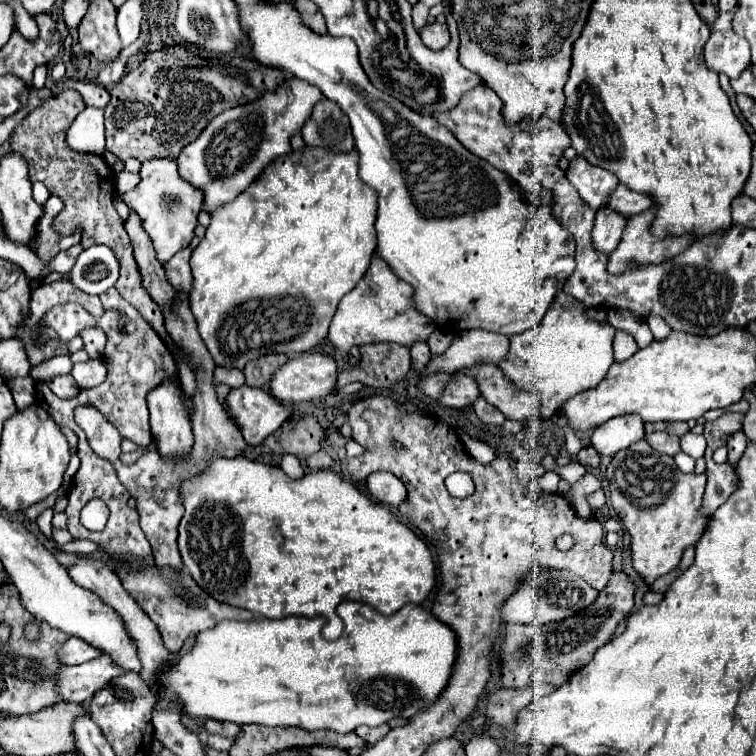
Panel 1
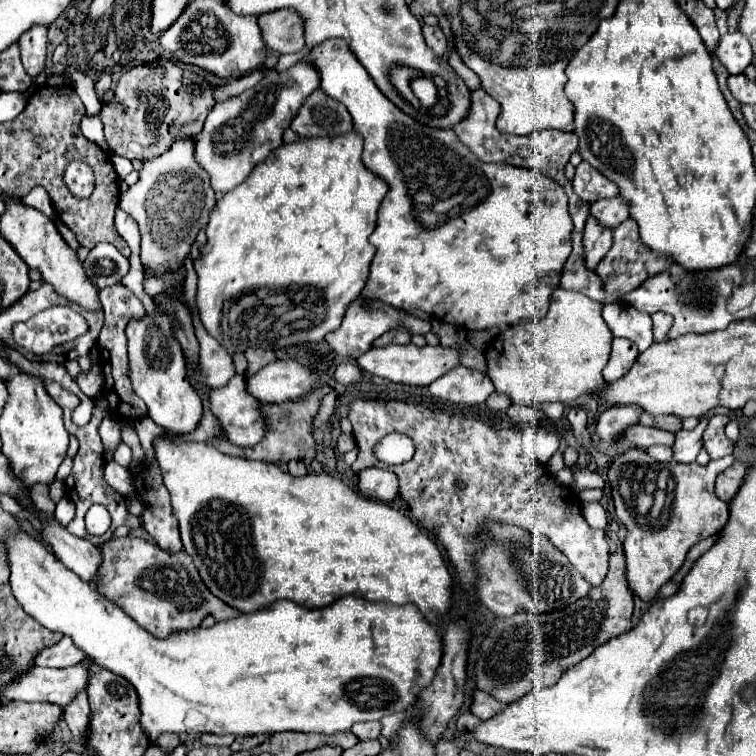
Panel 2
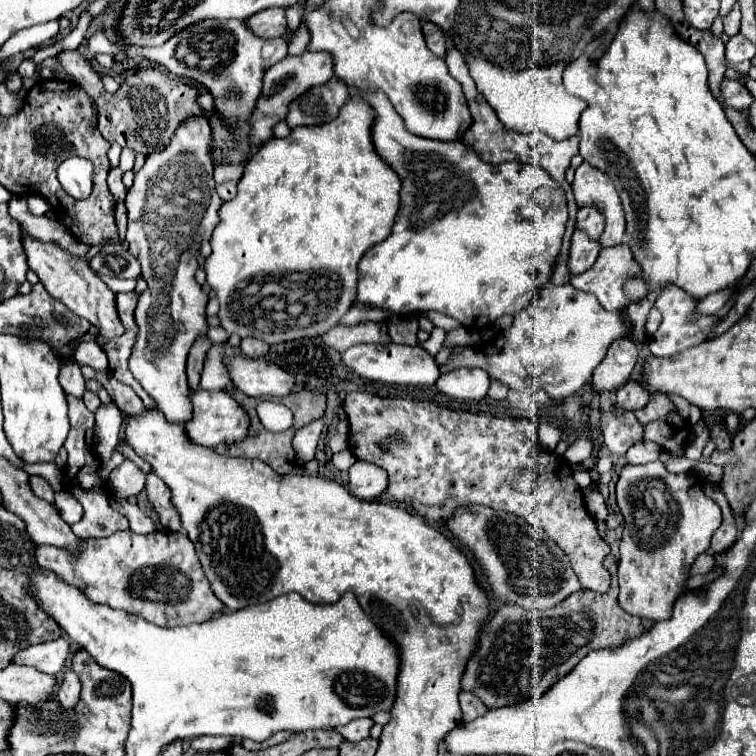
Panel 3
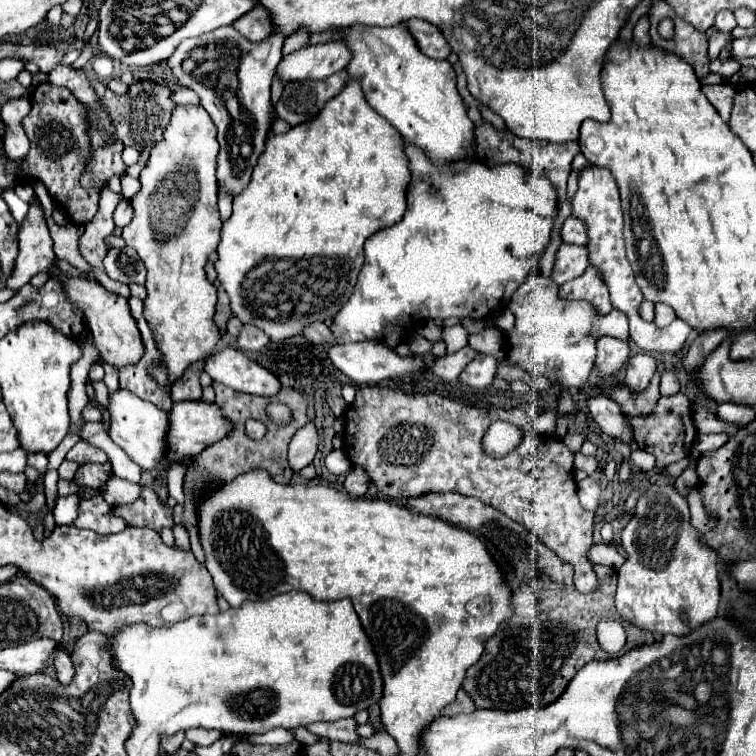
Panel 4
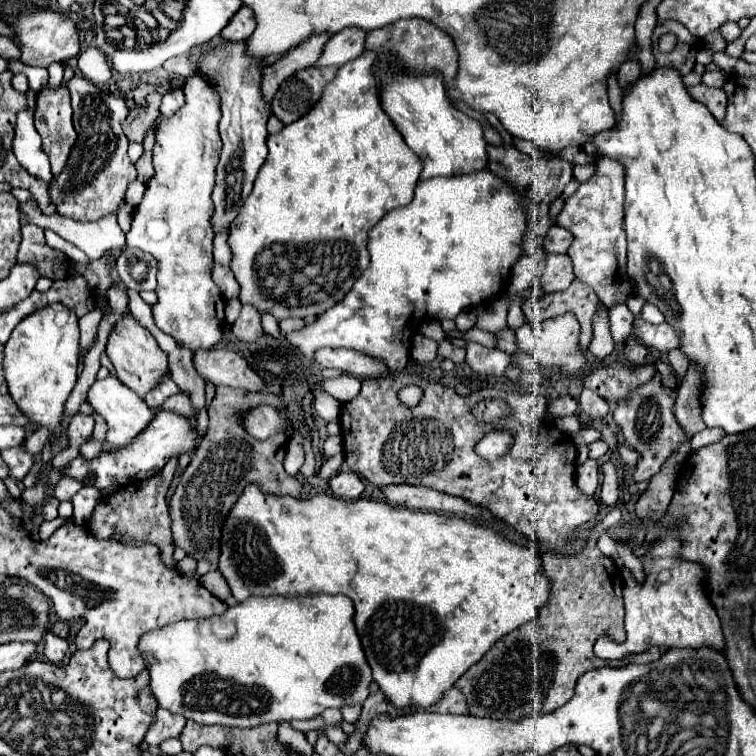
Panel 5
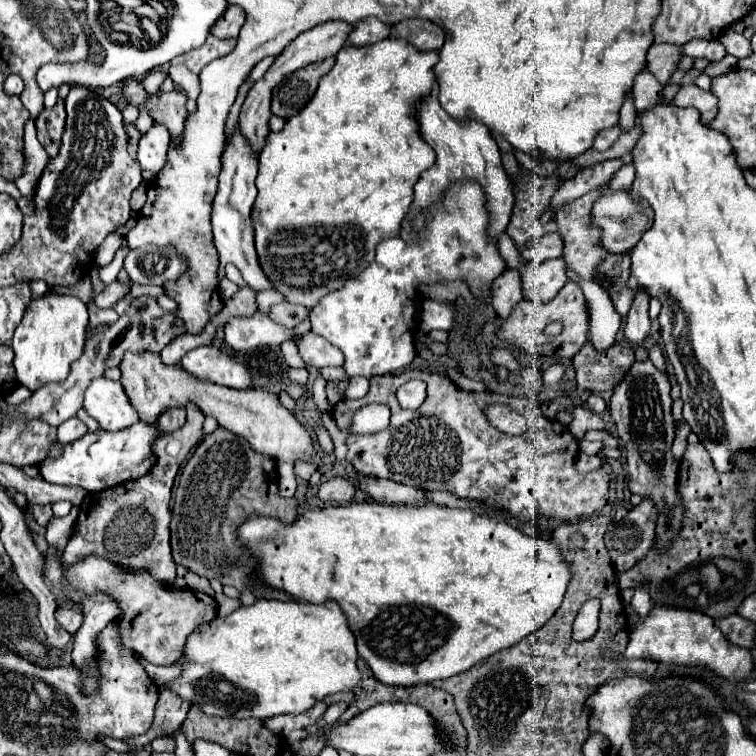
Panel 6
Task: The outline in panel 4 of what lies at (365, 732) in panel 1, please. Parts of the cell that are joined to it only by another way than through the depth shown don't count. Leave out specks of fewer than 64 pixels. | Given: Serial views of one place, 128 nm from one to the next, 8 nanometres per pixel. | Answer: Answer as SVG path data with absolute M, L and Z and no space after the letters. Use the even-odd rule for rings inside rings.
M336 720L332 724L308 724L306 726L312 734L322 736L326 740L340 740L340 742L354 742L358 740L356 734L356 720Z

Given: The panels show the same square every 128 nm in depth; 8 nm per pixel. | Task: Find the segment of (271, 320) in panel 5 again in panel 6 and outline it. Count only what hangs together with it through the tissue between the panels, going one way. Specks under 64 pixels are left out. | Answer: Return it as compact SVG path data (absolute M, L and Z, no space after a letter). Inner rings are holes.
M275 289L265 290L256 294L258 311L265 315L268 315L270 306L284 301L284 296ZM283 342L281 351L287 364L292 368L305 368L305 363L302 360L297 346L294 342Z

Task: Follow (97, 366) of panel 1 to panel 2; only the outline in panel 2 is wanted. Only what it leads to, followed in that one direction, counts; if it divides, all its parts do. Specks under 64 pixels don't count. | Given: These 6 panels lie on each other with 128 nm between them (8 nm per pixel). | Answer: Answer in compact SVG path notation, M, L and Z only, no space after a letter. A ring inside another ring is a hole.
M88 372L88 374L78 374L76 376L76 382L78 382L78 386L80 386L80 390L88 396L88 398L94 398L96 394L100 394L102 392L102 388L104 388L104 380L102 380L102 374L98 372Z

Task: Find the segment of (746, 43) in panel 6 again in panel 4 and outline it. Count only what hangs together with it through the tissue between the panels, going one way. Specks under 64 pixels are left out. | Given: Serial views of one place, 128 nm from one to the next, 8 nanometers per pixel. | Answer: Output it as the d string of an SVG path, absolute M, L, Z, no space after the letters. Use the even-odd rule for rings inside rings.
M724 10L724 12L718 12L716 14L716 20L714 20L714 28L718 32L732 32L736 28L736 20L734 20L734 14Z

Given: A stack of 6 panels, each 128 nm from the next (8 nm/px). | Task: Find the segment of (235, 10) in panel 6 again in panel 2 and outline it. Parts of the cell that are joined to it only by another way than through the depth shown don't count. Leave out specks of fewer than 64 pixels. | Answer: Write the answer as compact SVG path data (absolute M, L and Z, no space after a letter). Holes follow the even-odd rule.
M290 8L258 16L258 26L266 46L278 54L292 54L304 48L302 18Z

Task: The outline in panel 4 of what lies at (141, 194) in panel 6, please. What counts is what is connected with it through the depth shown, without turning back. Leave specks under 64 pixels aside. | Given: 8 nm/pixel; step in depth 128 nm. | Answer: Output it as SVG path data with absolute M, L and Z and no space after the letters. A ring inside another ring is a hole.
M124 176L122 178L122 194L124 194L124 198L130 200L136 190L140 190L140 180L132 178L132 176Z

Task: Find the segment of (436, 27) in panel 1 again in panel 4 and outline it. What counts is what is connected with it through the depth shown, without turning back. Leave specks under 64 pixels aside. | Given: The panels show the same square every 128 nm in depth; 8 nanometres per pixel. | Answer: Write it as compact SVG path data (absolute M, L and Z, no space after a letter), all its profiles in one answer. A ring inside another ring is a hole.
M410 18L404 24L408 24L408 32L416 40L422 54L426 54L430 58L440 58L440 60L450 56L452 50L436 26L428 24L424 20L418 20L418 18Z

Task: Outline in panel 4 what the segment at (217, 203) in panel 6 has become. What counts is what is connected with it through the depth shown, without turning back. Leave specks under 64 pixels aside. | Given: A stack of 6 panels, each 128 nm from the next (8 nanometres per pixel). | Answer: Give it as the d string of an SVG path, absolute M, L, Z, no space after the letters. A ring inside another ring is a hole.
M222 26L198 38L184 40L168 58L168 66L182 86L194 90L200 104L210 114L218 128L218 190L238 196L252 176L256 160L264 152L264 142L272 120L276 118L270 100L270 84L276 66L282 60L284 36L270 36L260 42L250 42L232 26ZM234 102L236 108L230 104Z

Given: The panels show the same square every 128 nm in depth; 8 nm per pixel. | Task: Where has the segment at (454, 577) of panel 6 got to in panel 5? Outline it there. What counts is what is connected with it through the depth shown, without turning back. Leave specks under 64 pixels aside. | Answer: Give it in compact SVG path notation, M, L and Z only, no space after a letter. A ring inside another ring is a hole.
M256 484L244 488L244 494L238 498L236 506L228 514L224 528L222 528L222 554L220 554L220 568L222 576L232 588L232 594L238 602L244 602L250 596L306 596L306 594L344 594L354 602L356 608L356 632L360 636L366 660L372 668L372 678L386 694L386 698L398 706L432 706L440 696L454 686L454 682L472 666L476 664L488 648L492 648L502 636L520 628L528 620L534 620L544 604L550 600L550 580L544 576L542 558L538 548L520 546L496 530L468 522L458 516L438 514L438 512L422 512L422 510L404 510L400 506L392 506L388 502L374 500L344 500L326 494L318 494L308 500L290 498L290 496L266 496L260 492Z

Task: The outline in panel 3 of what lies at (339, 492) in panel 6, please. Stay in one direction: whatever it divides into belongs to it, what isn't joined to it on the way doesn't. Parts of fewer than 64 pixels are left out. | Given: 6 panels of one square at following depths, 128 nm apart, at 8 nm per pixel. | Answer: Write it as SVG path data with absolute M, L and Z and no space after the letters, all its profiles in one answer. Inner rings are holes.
M354 462L350 472L350 492L358 498L364 500L374 500L376 496L380 496L386 486L388 486L388 476L386 472L370 462Z

